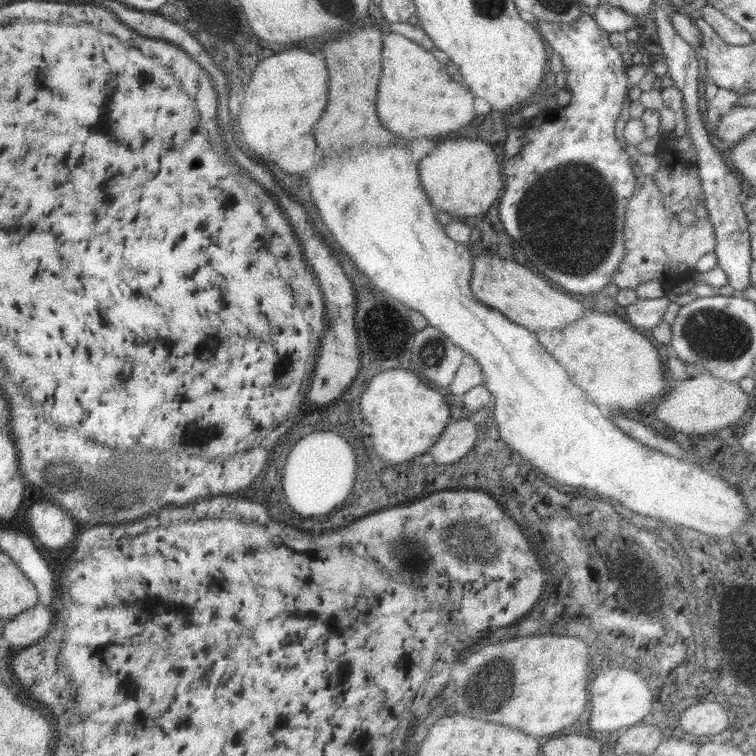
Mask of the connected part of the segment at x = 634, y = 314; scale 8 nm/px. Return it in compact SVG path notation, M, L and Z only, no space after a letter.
M670 295L655 299L638 299L623 307L622 312L628 316L631 327L636 330L650 331L664 320L664 313L672 300Z

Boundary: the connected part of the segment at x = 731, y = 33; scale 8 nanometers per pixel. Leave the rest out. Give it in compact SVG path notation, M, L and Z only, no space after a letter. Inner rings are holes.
M707 4L701 8L700 12L701 17L726 44L738 46L752 43L753 38L750 33L738 26L734 20L730 20L724 14L718 12L718 8Z

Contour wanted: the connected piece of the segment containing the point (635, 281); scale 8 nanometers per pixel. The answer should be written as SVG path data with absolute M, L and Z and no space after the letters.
M640 176L636 180L633 194L627 201L623 242L623 258L618 265L618 269L612 273L612 283L616 284L620 289L635 290L639 284L646 281L663 282L663 277L668 280L672 276L682 276L684 272L688 272L690 268L695 268L696 262L702 256L712 253L715 248L716 236L714 236L714 228L706 218L700 218L692 225L682 225L677 219L678 216L671 214L665 208L665 202L658 187L657 181L653 176Z

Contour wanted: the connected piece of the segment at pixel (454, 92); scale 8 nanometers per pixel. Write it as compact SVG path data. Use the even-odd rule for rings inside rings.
M392 31L382 40L382 74L376 95L376 114L386 130L406 140L414 140L416 136L440 140L476 122L475 97L470 89L454 81L445 64L438 61L431 51Z

